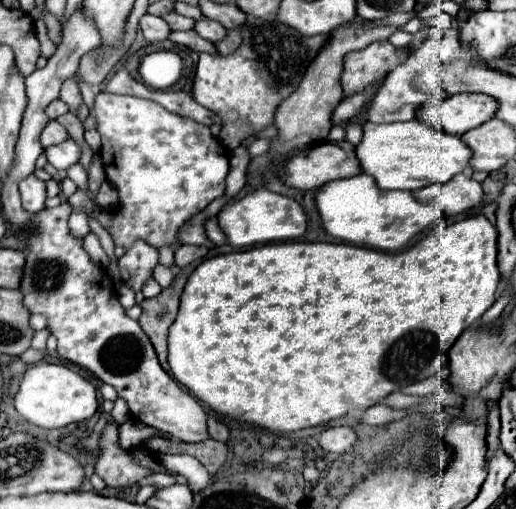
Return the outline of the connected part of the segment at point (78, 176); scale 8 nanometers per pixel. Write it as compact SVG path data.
M74 163L74 165L68 169L68 177L70 177L80 189L88 189L88 183L86 183L86 169L84 169L80 163Z

